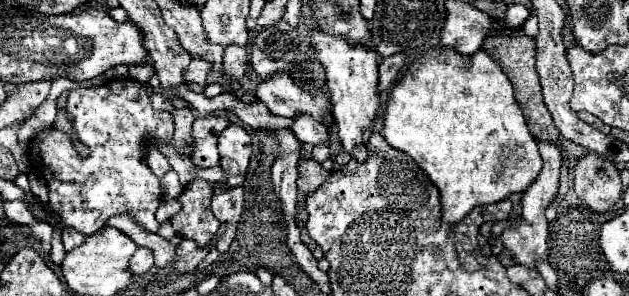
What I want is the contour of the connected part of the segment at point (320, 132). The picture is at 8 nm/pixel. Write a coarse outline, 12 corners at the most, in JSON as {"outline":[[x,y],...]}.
{"outline":[[296,114],[292,132],[312,146],[330,142],[324,128],[310,114]]}

